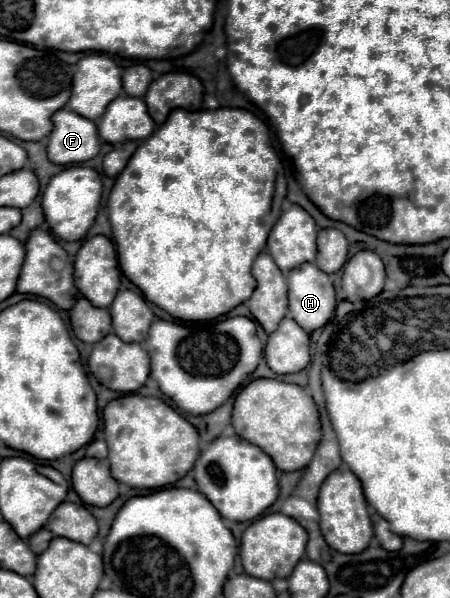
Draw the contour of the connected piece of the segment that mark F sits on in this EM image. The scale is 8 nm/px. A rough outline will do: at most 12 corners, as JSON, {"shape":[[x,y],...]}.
{"shape":[[62,108],[52,116],[48,158],[58,166],[94,158],[96,124]]}

